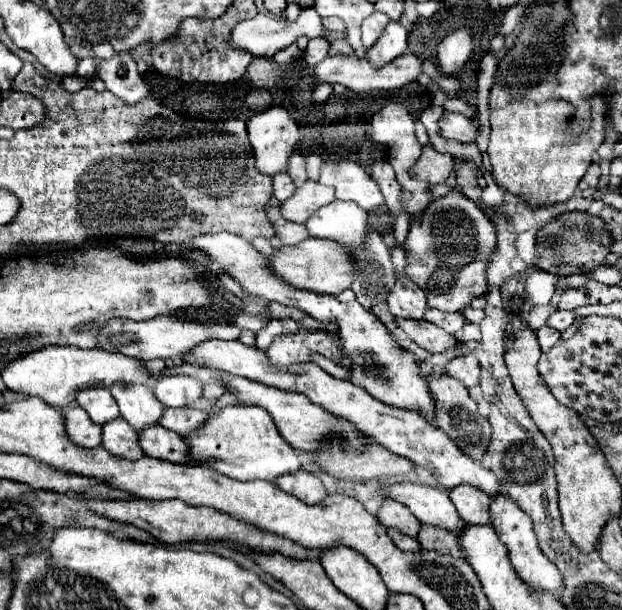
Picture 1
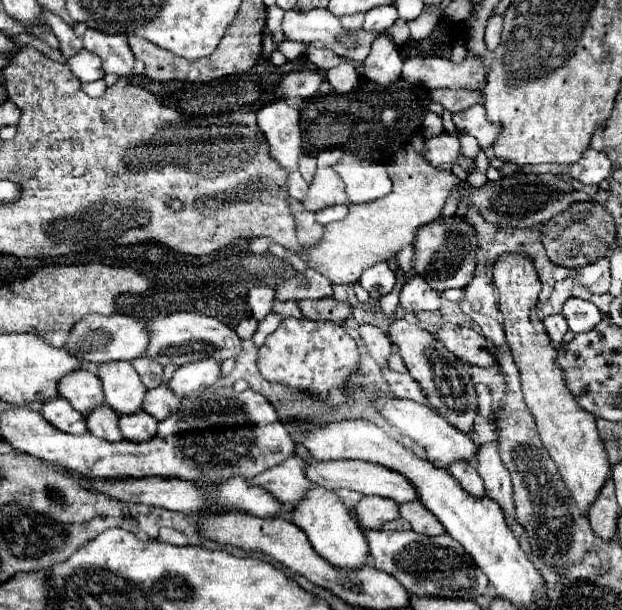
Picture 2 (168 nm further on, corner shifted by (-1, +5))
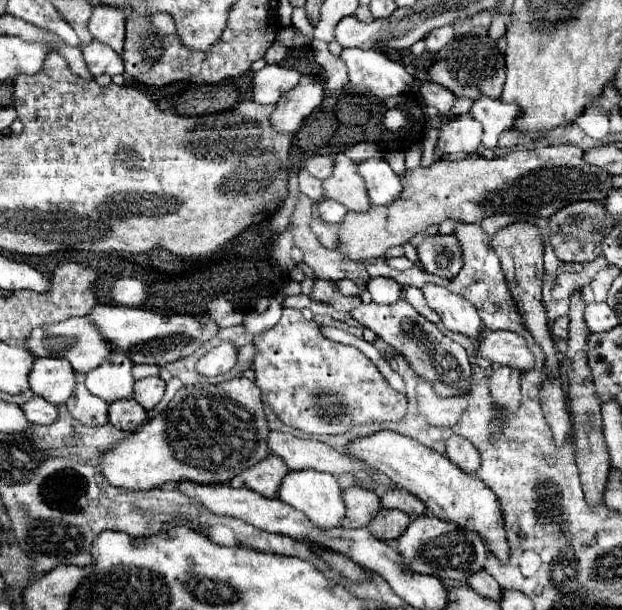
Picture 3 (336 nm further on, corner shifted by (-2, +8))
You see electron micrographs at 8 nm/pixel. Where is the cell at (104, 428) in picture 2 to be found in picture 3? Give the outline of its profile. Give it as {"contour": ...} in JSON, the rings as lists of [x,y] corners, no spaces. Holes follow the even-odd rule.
{"contour":[[[82,379],[76,383],[76,389],[74,389],[72,397],[66,401],[68,413],[84,425],[104,425],[104,423],[108,423],[106,407],[108,407],[108,403],[98,399],[96,395],[92,395],[86,389],[86,385],[82,383]]]}

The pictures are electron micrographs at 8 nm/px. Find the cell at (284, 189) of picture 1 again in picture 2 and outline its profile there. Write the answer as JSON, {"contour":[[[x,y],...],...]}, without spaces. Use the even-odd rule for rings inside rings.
{"contour":[[[291,172],[291,174],[287,176],[287,194],[289,194],[291,198],[295,198],[295,200],[305,198],[307,188],[309,188],[309,184],[301,178],[299,172]]]}

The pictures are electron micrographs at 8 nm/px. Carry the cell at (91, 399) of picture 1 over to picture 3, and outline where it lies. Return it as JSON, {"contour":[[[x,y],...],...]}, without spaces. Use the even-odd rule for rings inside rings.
{"contour":[[[40,357],[34,361],[28,383],[34,395],[44,397],[52,405],[64,405],[74,391],[76,375],[70,371],[70,363],[58,357]]]}

